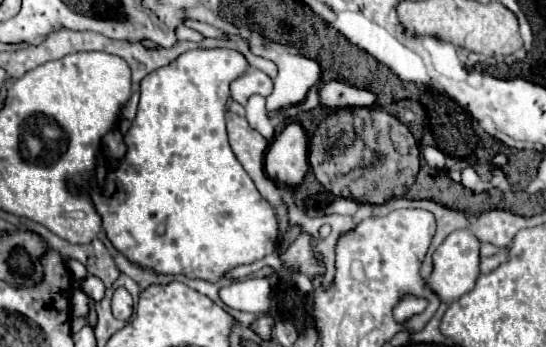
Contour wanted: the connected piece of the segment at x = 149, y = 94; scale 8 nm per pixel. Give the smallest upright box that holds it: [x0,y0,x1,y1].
[91,49,277,281]

